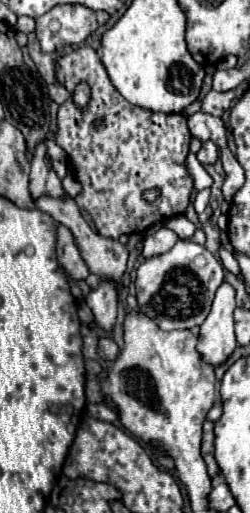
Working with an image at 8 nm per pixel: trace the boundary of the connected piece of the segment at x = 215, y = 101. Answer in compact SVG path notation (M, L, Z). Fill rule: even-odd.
M210 91L202 103L202 111L210 113L210 115L224 115L224 111L230 107L232 99L234 99L234 91L226 91L226 93Z

